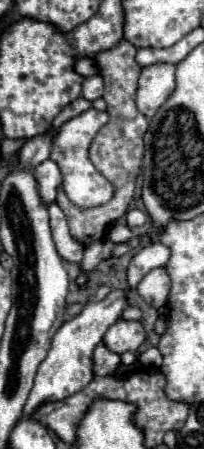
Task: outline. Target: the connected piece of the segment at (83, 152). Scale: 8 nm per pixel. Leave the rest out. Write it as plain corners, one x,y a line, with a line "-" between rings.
94,108
82,112
80,116
74,116
70,120
66,120
56,134
52,134
52,154
50,160
54,160
62,172
62,188
66,192
66,196
70,198
70,202
74,202
80,208
92,208
92,206
102,206
106,202
112,200
114,196
114,184
104,178
94,164
88,158
88,146
92,142
92,138
96,136
96,132
108,122
108,112
98,112

